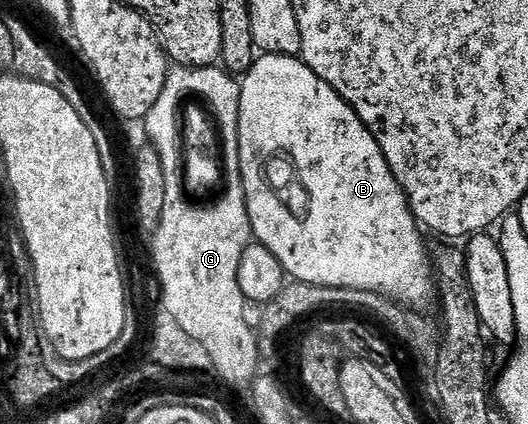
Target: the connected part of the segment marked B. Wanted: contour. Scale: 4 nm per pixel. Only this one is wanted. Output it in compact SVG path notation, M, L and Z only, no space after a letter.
M260 54L255 57L252 68L242 76L241 108L238 114L238 158L241 162L241 182L245 190L246 210L249 212L252 235L278 262L282 262L285 273L293 281L313 284L314 286L330 286L331 288L349 288L350 290L374 291L397 300L404 306L424 304L435 297L438 292L438 280L434 275L434 260L428 256L428 248L424 245L425 233L418 223L407 194L388 169L386 158L370 130L358 118L358 114L344 101L325 80L318 78L314 70L305 64L300 56L277 56Z

